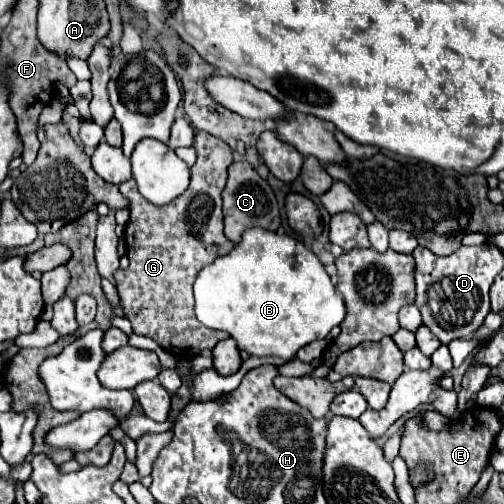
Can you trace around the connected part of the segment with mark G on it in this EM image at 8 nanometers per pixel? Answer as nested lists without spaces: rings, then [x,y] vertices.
[[[206,132],[194,134],[192,148],[198,154],[196,164],[190,168],[192,180],[188,190],[174,202],[154,206],[140,196],[134,180],[120,184],[120,194],[130,202],[130,220],[124,228],[130,266],[114,274],[120,304],[136,334],[154,338],[162,348],[176,356],[196,356],[228,338],[226,332],[210,330],[194,318],[192,284],[198,270],[234,248],[222,232],[220,198],[226,184],[226,170],[232,164],[232,148]]]

